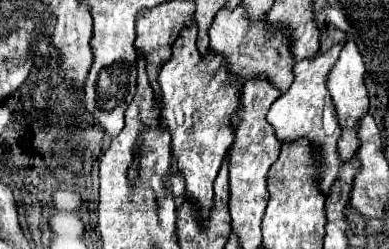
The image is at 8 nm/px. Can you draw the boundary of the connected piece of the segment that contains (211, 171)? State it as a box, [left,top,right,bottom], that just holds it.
[159,23,239,219]

